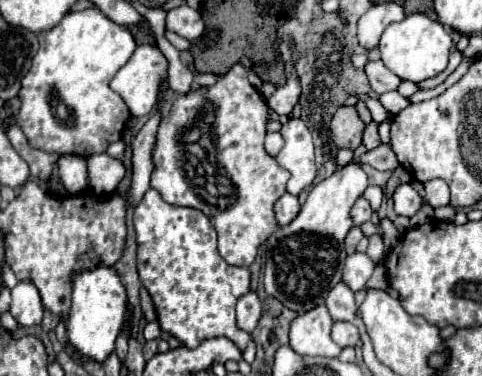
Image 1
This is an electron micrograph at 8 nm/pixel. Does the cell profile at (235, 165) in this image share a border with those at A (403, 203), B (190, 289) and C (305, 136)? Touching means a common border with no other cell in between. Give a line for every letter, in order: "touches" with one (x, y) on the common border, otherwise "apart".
A: apart
B: touches (209, 220)
C: touches (283, 168)

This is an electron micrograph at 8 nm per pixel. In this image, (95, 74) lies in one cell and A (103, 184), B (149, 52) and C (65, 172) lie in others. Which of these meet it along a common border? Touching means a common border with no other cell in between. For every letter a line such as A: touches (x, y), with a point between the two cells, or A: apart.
A: touches (95, 154)
B: touches (115, 90)
C: touches (73, 154)

